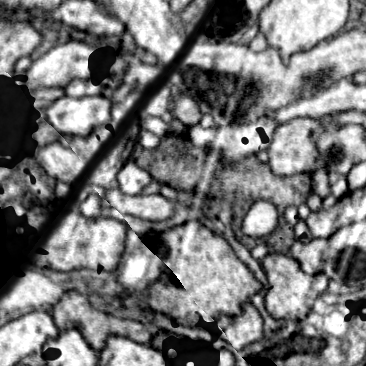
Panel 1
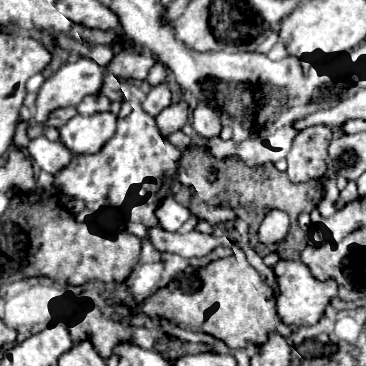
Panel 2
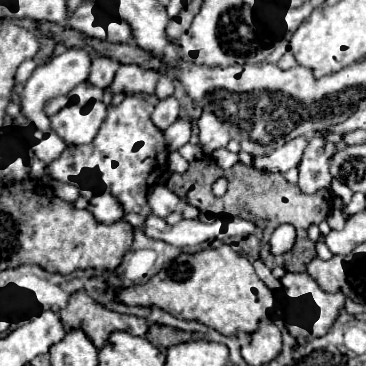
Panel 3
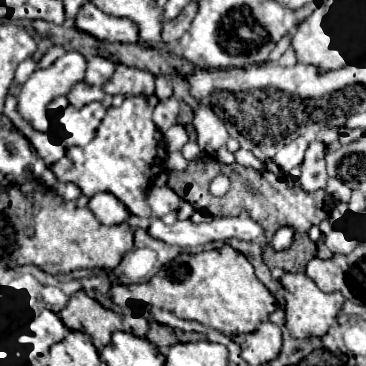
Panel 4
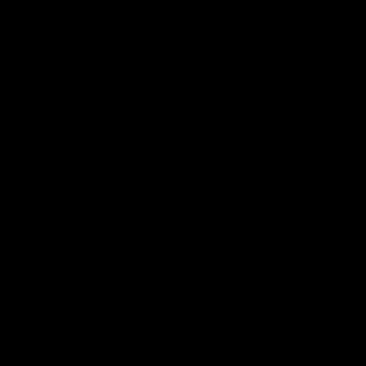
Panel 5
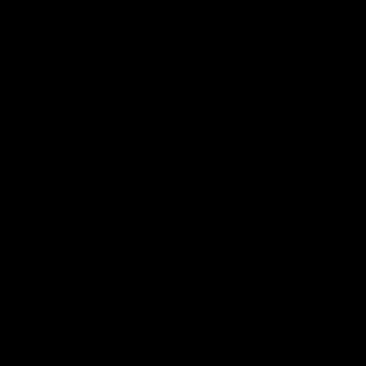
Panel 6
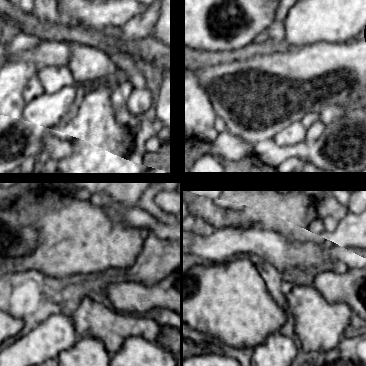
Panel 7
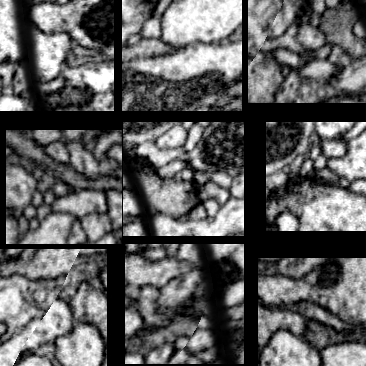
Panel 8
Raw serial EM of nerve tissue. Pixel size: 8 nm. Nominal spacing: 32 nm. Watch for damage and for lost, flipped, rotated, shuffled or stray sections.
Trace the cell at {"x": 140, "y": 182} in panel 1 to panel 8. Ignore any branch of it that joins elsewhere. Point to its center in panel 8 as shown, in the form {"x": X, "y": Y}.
{"x": 311, "y": 38}

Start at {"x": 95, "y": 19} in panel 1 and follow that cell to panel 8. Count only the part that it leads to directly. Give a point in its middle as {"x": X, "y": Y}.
{"x": 135, "y": 270}

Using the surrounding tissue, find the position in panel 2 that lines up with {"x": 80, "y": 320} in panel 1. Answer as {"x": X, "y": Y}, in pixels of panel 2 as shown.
{"x": 91, "y": 331}

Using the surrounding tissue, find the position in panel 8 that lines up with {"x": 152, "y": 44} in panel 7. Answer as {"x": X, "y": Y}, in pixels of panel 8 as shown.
{"x": 197, "y": 302}

